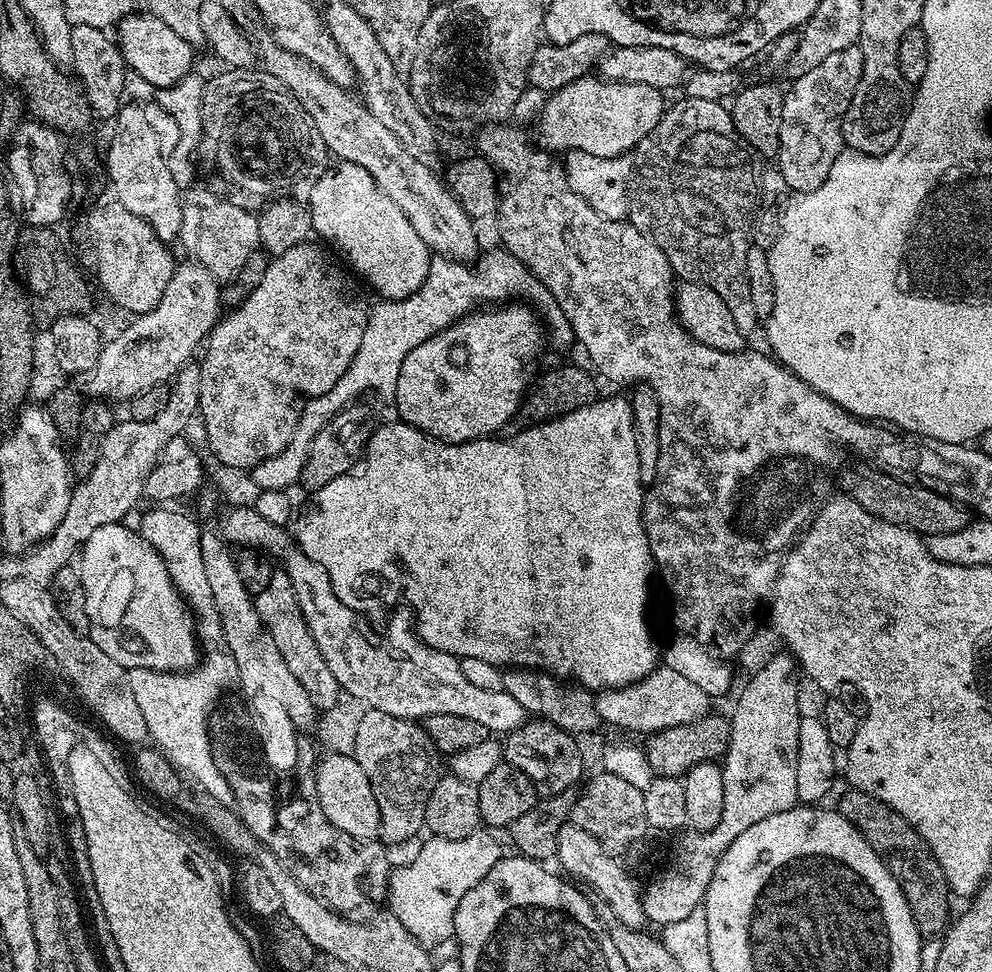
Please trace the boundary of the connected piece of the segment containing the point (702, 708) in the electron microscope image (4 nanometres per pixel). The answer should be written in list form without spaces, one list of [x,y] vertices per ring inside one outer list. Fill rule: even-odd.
[[[657,666],[638,682],[628,684],[624,688],[605,688],[595,697],[597,714],[606,725],[625,728],[628,732],[644,732],[653,734],[662,732],[668,727],[686,726],[707,716],[714,704],[713,697],[706,694],[686,674],[678,674],[678,670],[670,670],[666,666]]]

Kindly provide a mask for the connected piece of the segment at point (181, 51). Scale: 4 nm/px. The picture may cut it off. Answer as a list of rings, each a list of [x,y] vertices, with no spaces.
[[[138,10],[122,18],[115,25],[114,39],[120,46],[120,53],[131,75],[146,78],[146,82],[155,88],[172,88],[179,80],[185,79],[192,68],[194,46],[186,42],[186,38],[174,34],[174,30],[170,30],[162,18],[153,16],[147,10]]]

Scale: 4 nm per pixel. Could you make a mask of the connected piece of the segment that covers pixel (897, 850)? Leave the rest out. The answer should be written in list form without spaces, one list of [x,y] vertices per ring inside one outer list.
[[[848,790],[838,804],[838,811],[860,831],[866,842],[870,842],[870,846],[880,855],[890,874],[894,874],[910,906],[910,914],[918,926],[921,937],[939,937],[950,923],[950,889],[942,874],[942,866],[938,866],[930,846],[920,837],[918,830],[914,830],[914,826],[910,826],[910,822],[906,822],[902,814],[898,814],[893,808],[865,792]]]

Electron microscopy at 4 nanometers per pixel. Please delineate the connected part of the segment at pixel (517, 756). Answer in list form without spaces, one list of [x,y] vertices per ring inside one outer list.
[[[532,718],[503,737],[502,760],[503,763],[522,770],[522,774],[526,774],[526,778],[530,778],[530,782],[541,793],[566,792],[581,783],[580,775],[584,772],[584,756],[576,742],[578,740],[575,735],[550,721]]]

